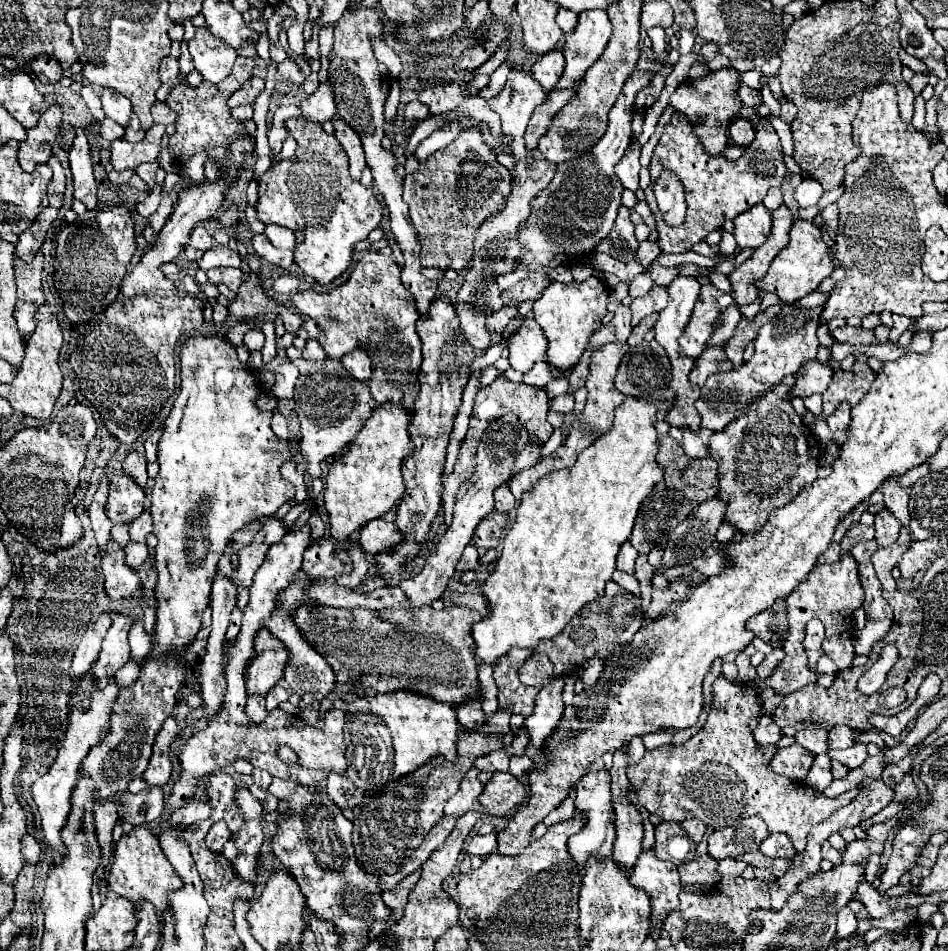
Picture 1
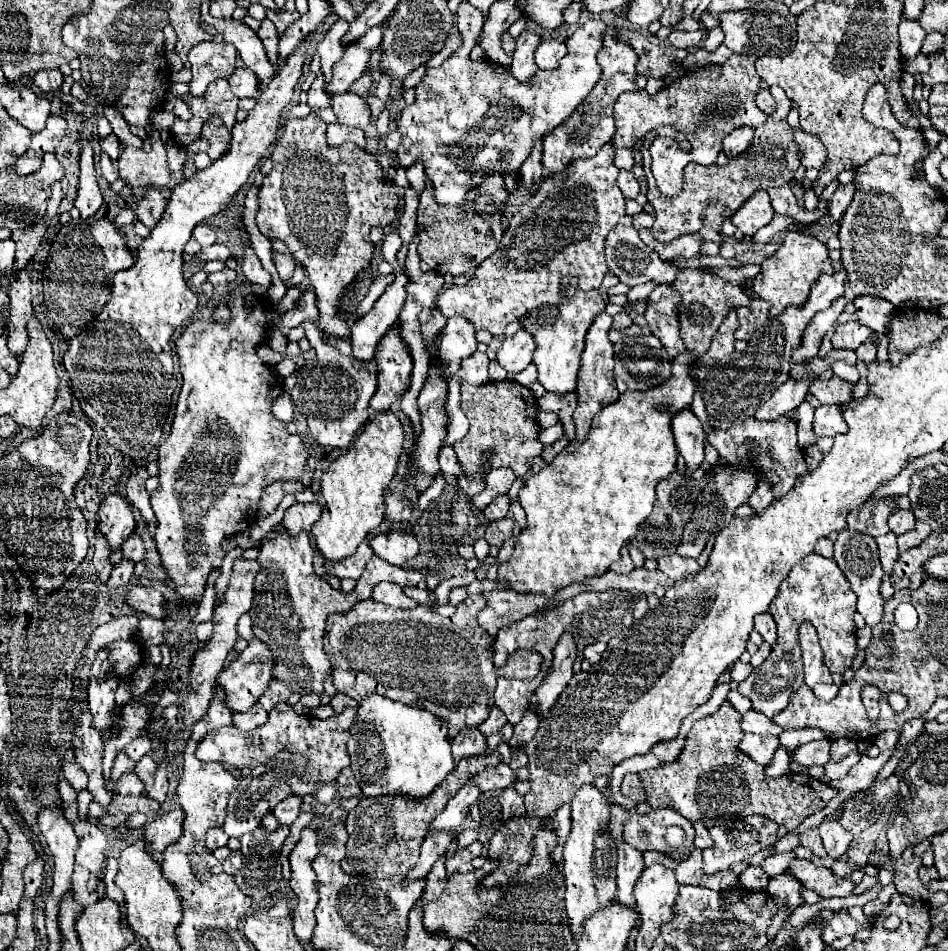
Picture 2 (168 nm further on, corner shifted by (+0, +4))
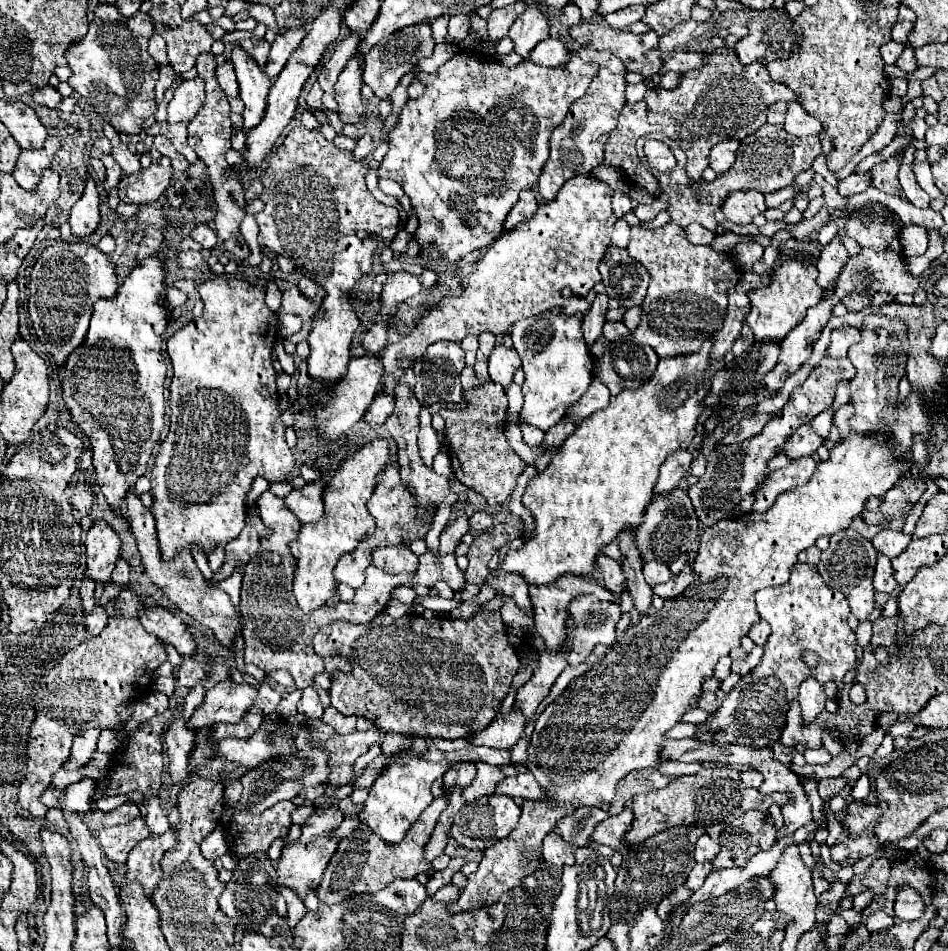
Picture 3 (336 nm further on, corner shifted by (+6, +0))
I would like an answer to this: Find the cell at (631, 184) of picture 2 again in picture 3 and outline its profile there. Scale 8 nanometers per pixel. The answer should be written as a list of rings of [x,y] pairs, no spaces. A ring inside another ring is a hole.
[[[616,191],[614,197],[612,197],[612,211],[616,217],[624,217],[626,213],[632,211],[632,203],[630,203],[630,197],[626,193],[620,193]]]

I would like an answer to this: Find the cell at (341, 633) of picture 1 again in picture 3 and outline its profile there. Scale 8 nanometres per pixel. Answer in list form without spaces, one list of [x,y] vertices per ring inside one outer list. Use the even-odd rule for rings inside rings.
[[[478,611],[474,613],[474,617],[470,619],[424,619],[422,615],[404,615],[400,619],[390,617],[388,613],[378,613],[378,617],[374,617],[374,621],[370,621],[370,625],[354,625],[354,623],[346,623],[346,621],[338,621],[332,625],[321,627],[314,637],[314,651],[320,657],[328,657],[334,653],[342,653],[350,659],[352,663],[352,673],[346,675],[342,671],[334,673],[332,679],[332,691],[330,691],[330,699],[332,705],[342,713],[342,715],[360,715],[370,719],[376,727],[384,729],[384,731],[394,731],[394,733],[402,733],[402,735],[418,735],[418,737],[432,737],[432,739],[464,739],[470,733],[482,731],[486,729],[486,725],[490,725],[490,721],[494,721],[494,717],[498,715],[504,697],[510,691],[512,685],[512,677],[518,673],[520,669],[520,661],[516,651],[508,645],[508,637],[506,637],[506,625],[502,623],[500,613],[488,613],[488,611]]]

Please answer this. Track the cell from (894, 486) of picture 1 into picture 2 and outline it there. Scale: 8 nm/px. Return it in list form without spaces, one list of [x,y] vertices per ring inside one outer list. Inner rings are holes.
[[[900,507],[894,509],[894,513],[888,517],[890,531],[894,531],[896,535],[902,535],[902,533],[914,529],[914,523],[916,523],[916,519],[914,519],[912,511],[908,511],[908,509],[900,509]]]

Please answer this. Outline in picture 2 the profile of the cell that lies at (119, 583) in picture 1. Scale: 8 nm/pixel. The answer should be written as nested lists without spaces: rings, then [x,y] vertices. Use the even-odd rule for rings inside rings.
[[[132,585],[126,593],[126,603],[132,609],[146,613],[150,617],[162,619],[166,615],[166,605],[162,605],[166,601],[158,589],[146,589],[144,585]]]

